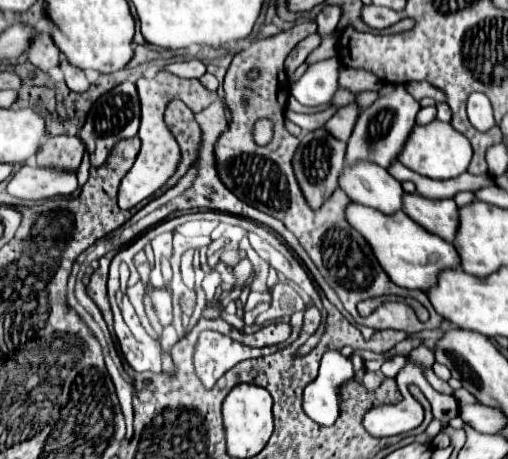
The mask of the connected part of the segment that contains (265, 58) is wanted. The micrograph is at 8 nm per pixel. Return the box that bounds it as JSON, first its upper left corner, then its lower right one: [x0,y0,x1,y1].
[216,20,442,328]

